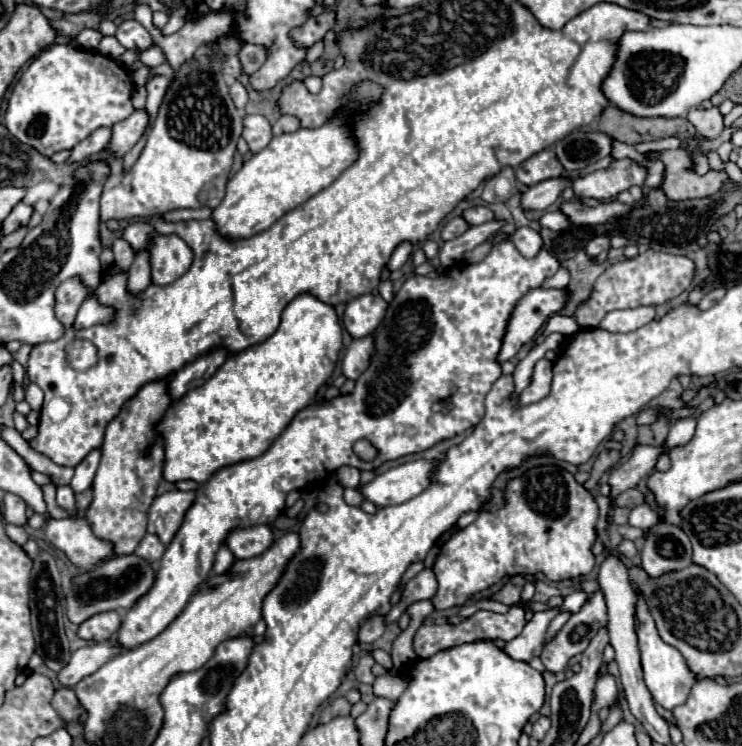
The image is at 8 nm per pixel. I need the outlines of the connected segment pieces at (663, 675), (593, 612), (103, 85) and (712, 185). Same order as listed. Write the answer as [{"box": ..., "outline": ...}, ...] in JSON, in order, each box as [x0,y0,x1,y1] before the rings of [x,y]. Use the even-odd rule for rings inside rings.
[{"box":[637,600,695,710],"outline":[[[639,600],[637,604],[637,640],[639,640],[639,650],[641,650],[641,666],[643,666],[643,676],[645,676],[645,684],[653,696],[653,700],[657,704],[661,704],[667,710],[673,710],[675,706],[683,704],[689,696],[691,686],[695,684],[695,676],[693,672],[687,668],[681,652],[669,644],[665,644],[655,628],[655,622],[645,606],[643,600]]]},{"box":[543,590,607,672],"outline":[[[597,590],[585,606],[567,620],[557,638],[543,648],[543,664],[551,672],[561,672],[567,660],[581,654],[595,634],[607,626],[607,604],[601,590]]]},{"box":[5,44,133,156],"outline":[[[53,44],[27,66],[15,84],[7,102],[5,126],[27,146],[53,156],[59,150],[73,148],[93,130],[113,126],[133,114],[131,90],[131,74],[115,60],[95,50],[87,52],[67,44]]]},{"box":[649,150,723,200],"outline":[[[663,150],[649,152],[651,158],[659,158],[665,164],[665,194],[669,200],[689,200],[689,198],[705,198],[715,194],[723,186],[723,172],[709,170],[705,176],[699,176],[687,166],[691,158],[685,150]]]}]

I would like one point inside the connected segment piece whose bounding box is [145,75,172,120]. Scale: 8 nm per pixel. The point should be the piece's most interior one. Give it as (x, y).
(157, 85)

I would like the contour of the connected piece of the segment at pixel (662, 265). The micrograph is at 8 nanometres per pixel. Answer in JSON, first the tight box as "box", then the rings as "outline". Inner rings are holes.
{"box":[575,250,695,328],"outline":[[[647,250],[631,260],[623,260],[607,268],[595,282],[589,298],[577,308],[575,322],[581,328],[595,328],[597,322],[611,310],[639,308],[639,306],[659,306],[677,298],[683,290],[691,286],[695,278],[695,262],[687,256],[673,256],[665,252]]]}

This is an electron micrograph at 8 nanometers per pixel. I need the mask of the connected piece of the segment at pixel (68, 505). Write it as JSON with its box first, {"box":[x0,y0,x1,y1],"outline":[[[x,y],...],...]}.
{"box":[57,486,75,510],"outline":[[[57,486],[57,504],[65,510],[75,510],[75,494],[69,486]]]}

